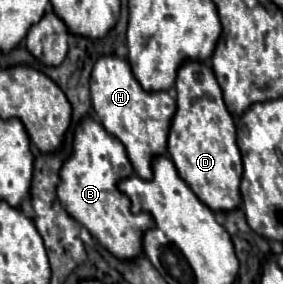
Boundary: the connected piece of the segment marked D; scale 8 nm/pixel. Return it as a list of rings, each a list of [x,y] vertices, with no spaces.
[[[187,60],[177,70],[177,112],[171,120],[167,152],[173,160],[179,176],[189,188],[215,212],[233,210],[241,204],[239,182],[241,182],[241,152],[235,142],[235,122],[229,114],[221,88],[215,80],[213,70],[201,60]]]

